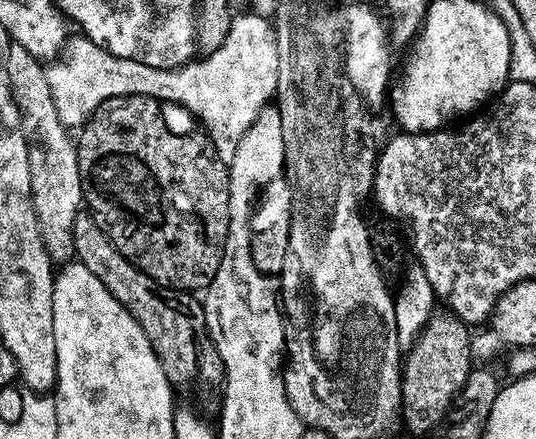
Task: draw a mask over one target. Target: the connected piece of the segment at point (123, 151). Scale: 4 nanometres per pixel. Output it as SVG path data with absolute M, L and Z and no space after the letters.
M132 95L126 98L114 98L87 122L77 137L78 157L80 158L80 170L83 181L88 185L91 194L104 194L104 200L120 202L120 194L126 192L132 194L136 191L134 178L140 174L140 162L152 162L152 170L158 168L158 173L168 184L172 182L172 174L182 174L182 188L194 198L196 202L196 230L192 238L190 248L178 248L178 252L190 254L190 258L171 258L170 250L166 246L166 240L140 240L140 242L160 242L160 244L148 244L148 254L140 254L142 264L138 269L151 276L158 283L159 288L178 292L190 292L195 288L198 294L205 293L208 286L216 278L220 270L220 262L224 258L224 248L228 238L228 226L230 225L230 207L232 206L232 194L230 193L230 165L225 164L215 152L211 139L191 134L198 129L198 122L193 114L184 106L169 101Z

